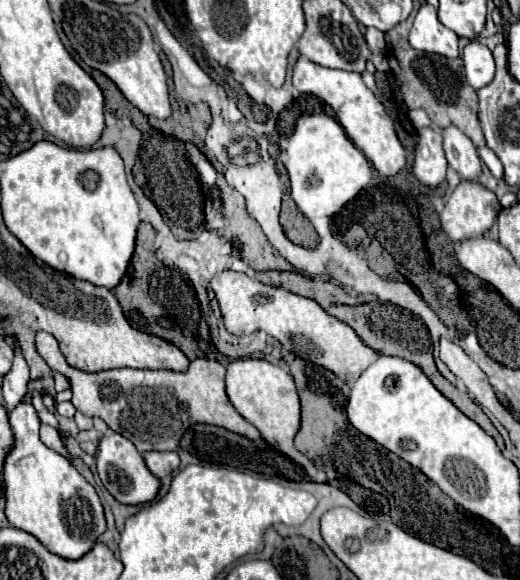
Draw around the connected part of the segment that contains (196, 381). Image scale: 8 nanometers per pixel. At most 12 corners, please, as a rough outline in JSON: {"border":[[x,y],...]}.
{"border":[[46,331],[38,355],[72,385],[72,405],[140,453],[174,451],[192,423],[248,439],[226,367],[70,367]]}

